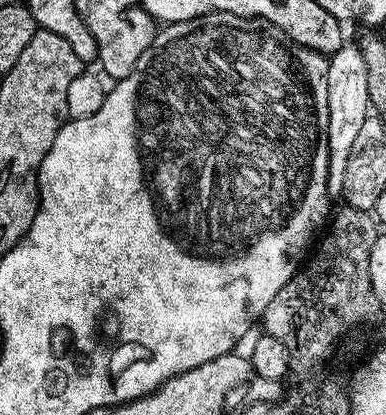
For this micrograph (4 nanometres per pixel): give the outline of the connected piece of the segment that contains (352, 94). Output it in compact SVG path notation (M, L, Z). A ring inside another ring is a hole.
M342 43L340 49L328 59L328 192L330 197L339 198L342 194L343 179L347 172L347 160L351 147L359 136L363 121L370 115L369 84L367 84L367 65L358 45Z

